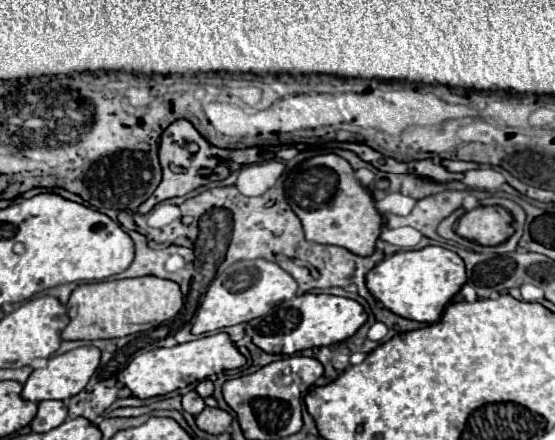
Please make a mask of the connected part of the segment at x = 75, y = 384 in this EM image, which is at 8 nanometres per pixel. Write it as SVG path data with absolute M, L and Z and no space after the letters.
M84 345L62 355L54 355L48 359L48 365L44 369L34 369L30 373L20 395L26 401L34 403L40 403L44 399L60 399L60 401L70 399L74 393L80 393L86 387L86 381L94 375L98 365L100 365L100 349L94 345Z

